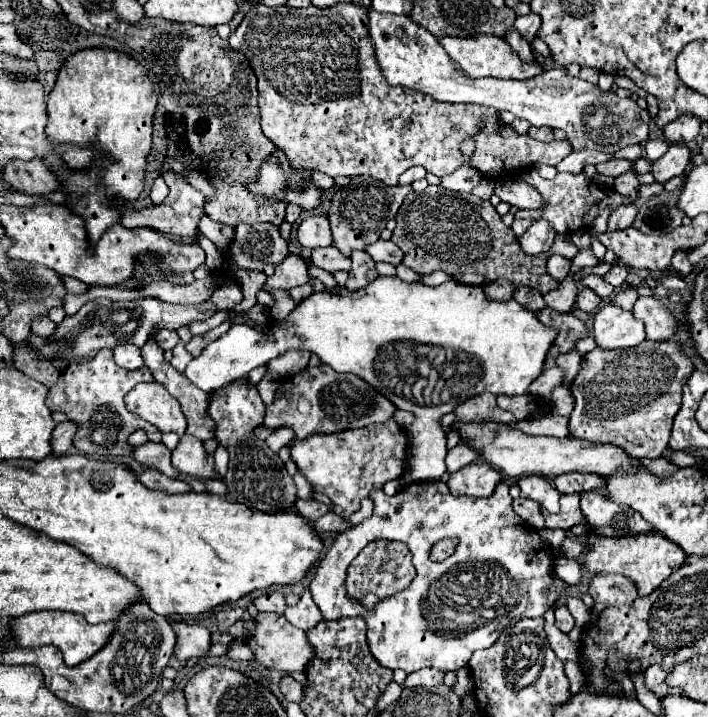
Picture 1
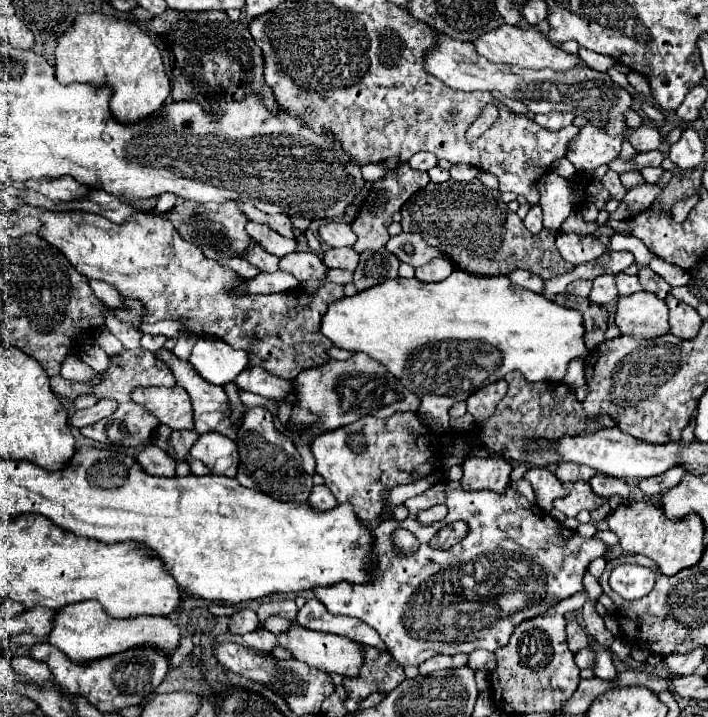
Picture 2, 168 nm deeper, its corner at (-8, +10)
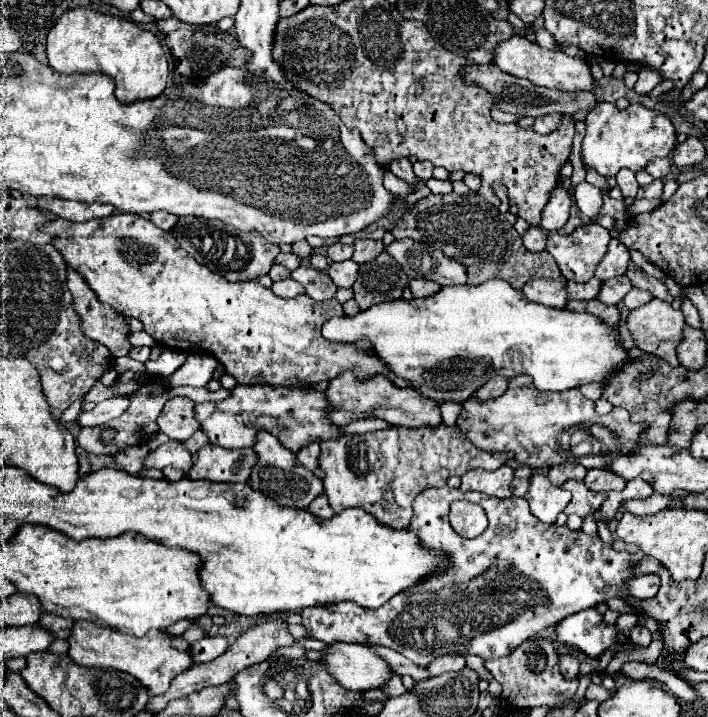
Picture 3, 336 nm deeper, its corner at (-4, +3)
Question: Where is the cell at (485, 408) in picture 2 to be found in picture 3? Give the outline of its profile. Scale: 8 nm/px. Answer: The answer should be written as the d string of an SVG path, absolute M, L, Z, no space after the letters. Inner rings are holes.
M496 376L496 378L488 380L484 386L480 386L478 392L476 392L476 396L478 396L480 400L498 398L498 396L502 396L502 394L506 392L506 388L508 388L508 378L504 378L504 376Z

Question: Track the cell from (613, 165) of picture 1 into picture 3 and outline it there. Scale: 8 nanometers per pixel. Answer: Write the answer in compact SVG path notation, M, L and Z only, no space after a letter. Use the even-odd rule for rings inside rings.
M656 158L648 164L648 172L654 176L654 178L664 178L668 172L670 172L670 160L668 158Z

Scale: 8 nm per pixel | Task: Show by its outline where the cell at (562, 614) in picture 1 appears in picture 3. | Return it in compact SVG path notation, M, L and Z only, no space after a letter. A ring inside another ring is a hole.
M574 656L560 658L560 672L564 672L564 676L568 676L568 680L578 676L578 668L580 668L580 662Z

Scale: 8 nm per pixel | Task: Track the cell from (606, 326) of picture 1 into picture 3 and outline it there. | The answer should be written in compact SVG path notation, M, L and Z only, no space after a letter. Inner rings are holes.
M652 300L630 312L626 326L630 328L640 350L660 356L670 366L679 364L676 348L682 340L686 318L682 310L674 310L662 300Z

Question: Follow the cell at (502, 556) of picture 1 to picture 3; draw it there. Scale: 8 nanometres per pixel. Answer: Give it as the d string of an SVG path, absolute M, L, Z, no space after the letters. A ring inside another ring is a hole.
M450 486L430 488L416 496L414 518L408 528L416 532L420 542L426 544L428 548L442 548L444 552L448 552L448 558L452 564L440 574L434 574L432 578L428 578L426 584L422 582L420 586L414 586L412 590L394 596L392 600L388 600L388 604L376 610L364 610L352 602L340 602L328 608L320 608L320 606L304 608L300 616L302 616L302 626L308 632L306 636L328 644L354 642L354 644L386 646L414 660L420 666L426 666L430 664L432 658L446 656L446 654L462 654L462 656L474 654L484 660L490 660L490 658L508 656L508 652L512 652L524 640L532 638L546 626L554 626L556 622L560 622L570 614L576 614L586 608L594 608L600 602L606 602L610 598L632 596L636 600L648 600L650 596L656 596L660 588L660 578L656 574L636 574L632 570L634 560L628 552L616 552L610 544L602 542L600 536L588 536L582 530L574 532L566 525L542 524L528 512L528 502L516 496L508 500L500 500L480 492L454 490ZM452 500L476 502L486 510L490 526L482 536L468 540L458 536L452 530L448 522L448 510Z

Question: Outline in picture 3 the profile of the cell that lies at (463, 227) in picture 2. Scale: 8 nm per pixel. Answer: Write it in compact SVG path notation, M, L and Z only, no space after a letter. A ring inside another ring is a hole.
M476 192L460 196L450 194L430 194L420 200L392 230L394 238L412 238L442 250L448 258L460 260L468 270L468 284L478 286L490 278L506 280L512 288L522 290L528 280L536 278L560 278L560 268L552 256L532 254L524 248L522 236L514 230L504 216L488 204Z

